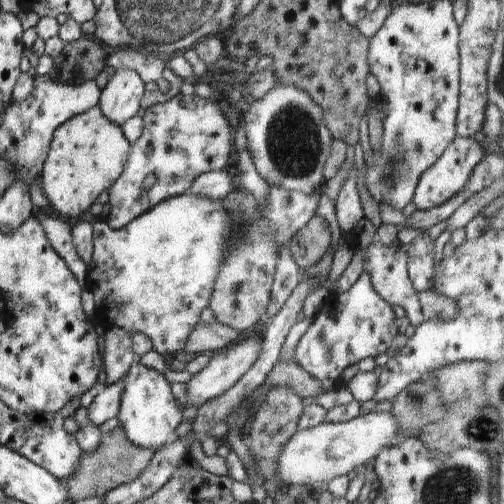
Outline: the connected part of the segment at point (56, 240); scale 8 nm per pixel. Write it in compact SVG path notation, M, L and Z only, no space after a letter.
M38 212L35 218L38 218L38 222L44 226L46 238L50 240L52 248L56 250L57 254L60 254L62 260L70 268L70 272L76 276L80 287L84 289L88 277L88 268L76 252L72 241L71 227L66 222L54 220L42 212Z

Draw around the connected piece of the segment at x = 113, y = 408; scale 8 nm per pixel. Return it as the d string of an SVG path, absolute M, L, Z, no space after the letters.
M124 380L110 384L110 386L106 385L99 394L96 394L88 408L88 418L94 422L94 426L100 426L107 420L118 416L122 392L124 392Z

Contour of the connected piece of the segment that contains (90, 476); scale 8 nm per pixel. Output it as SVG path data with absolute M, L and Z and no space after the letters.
M119 425L104 436L100 448L96 448L90 454L83 453L78 470L72 474L72 478L64 478L61 482L68 488L68 494L74 501L94 496L104 497L111 489L134 482L145 471L154 456L150 448L140 448L130 442L124 428Z

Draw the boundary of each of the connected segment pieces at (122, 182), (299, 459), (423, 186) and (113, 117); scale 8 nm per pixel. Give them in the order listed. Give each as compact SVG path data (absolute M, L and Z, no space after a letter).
M180 93L167 102L150 106L146 110L143 120L142 135L131 146L122 175L108 190L111 210L106 222L113 230L120 230L120 228L126 227L126 224L129 224L138 216L142 216L144 212L148 212L148 210L151 210L156 204L162 203L164 200L188 193L192 182L200 174L210 170L225 171L228 167L227 161L230 158L232 144L231 127L214 100L201 98L195 94L183 96Z
M391 411L388 412L370 412L364 416L359 415L357 418L347 422L324 422L318 424L314 428L297 431L282 448L280 456L278 456L278 474L275 477L281 485L284 484L328 484L334 478L346 475L358 467L364 466L366 462L370 462L372 458L378 456L378 452L382 452L384 448L390 448L392 444L396 444L396 436L398 434L398 420L394 418Z
M456 136L455 140L442 152L434 166L430 166L418 180L412 202L417 210L431 210L436 206L445 204L452 196L458 194L468 183L474 168L483 160L487 145L478 143L473 137L464 138Z
M120 68L101 92L99 108L102 114L121 127L140 110L145 83L134 70Z

